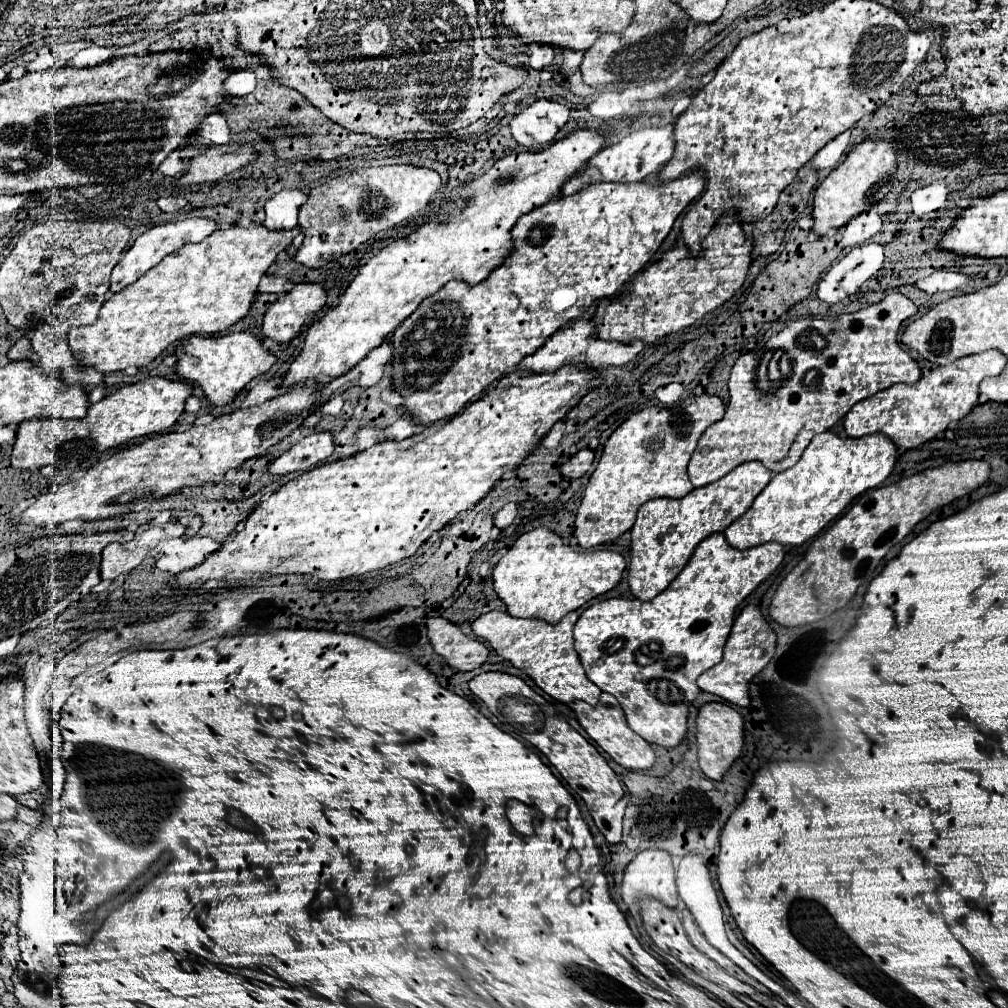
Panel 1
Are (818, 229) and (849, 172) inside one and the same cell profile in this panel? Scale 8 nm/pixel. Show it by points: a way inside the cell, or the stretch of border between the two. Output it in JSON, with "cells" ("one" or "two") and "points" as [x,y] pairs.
{"cells":"one","points":[[837,201]]}

